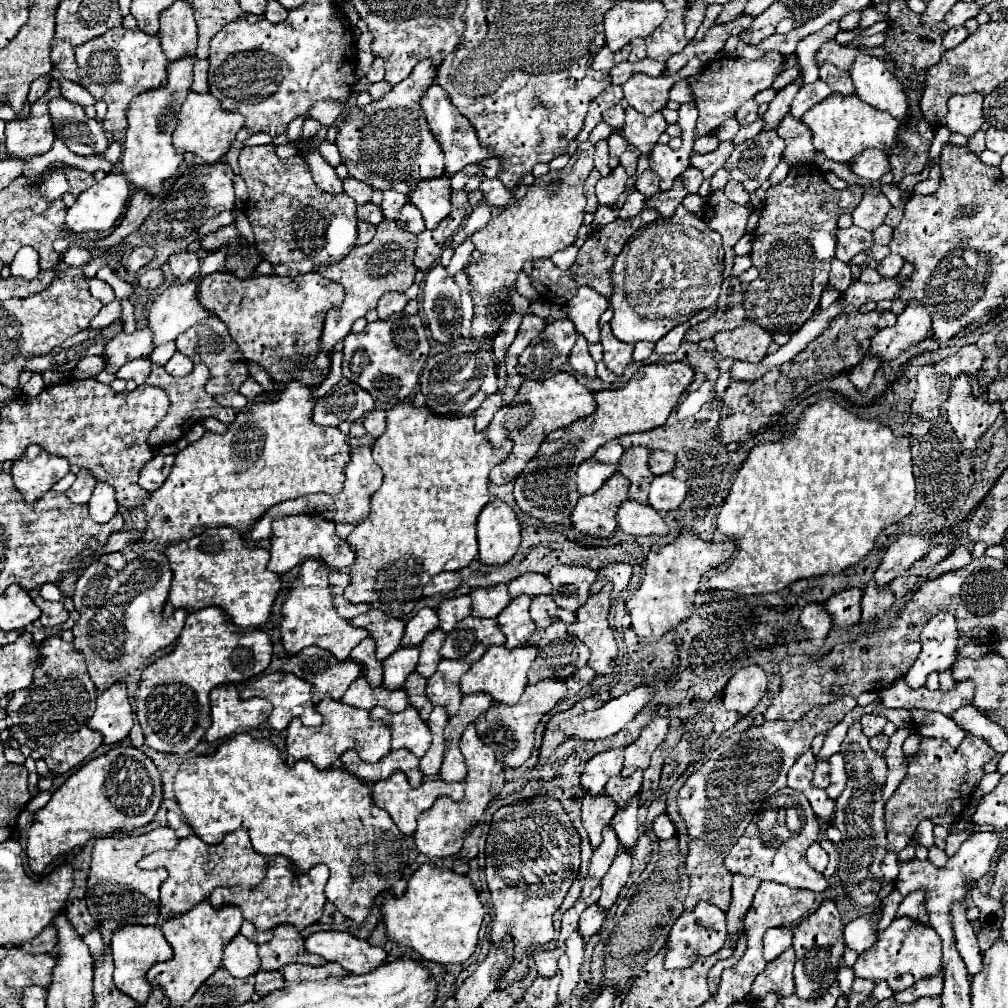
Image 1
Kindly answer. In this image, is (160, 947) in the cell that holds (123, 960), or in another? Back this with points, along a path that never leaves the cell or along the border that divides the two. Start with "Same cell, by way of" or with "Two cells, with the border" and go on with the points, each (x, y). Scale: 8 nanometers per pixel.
Same cell, by way of (139, 953)

